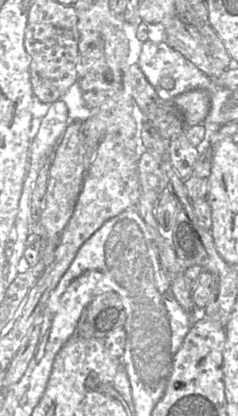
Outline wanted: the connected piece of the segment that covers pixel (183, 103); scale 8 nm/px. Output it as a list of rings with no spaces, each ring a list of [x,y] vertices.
[[[202,89],[182,93],[172,101],[186,127],[203,124],[211,107],[210,94]]]

